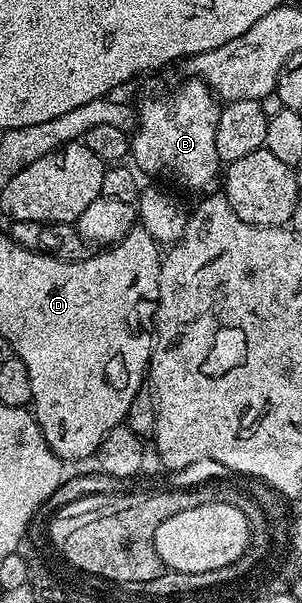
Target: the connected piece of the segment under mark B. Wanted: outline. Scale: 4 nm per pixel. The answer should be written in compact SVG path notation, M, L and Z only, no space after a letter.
M189 77L170 99L161 95L158 99L143 100L136 116L137 125L131 132L131 159L134 159L132 162L138 172L146 171L157 179L166 179L181 187L205 187L216 175L218 178L222 162L219 153L215 153L215 129L221 116L221 107L215 92L204 81Z

